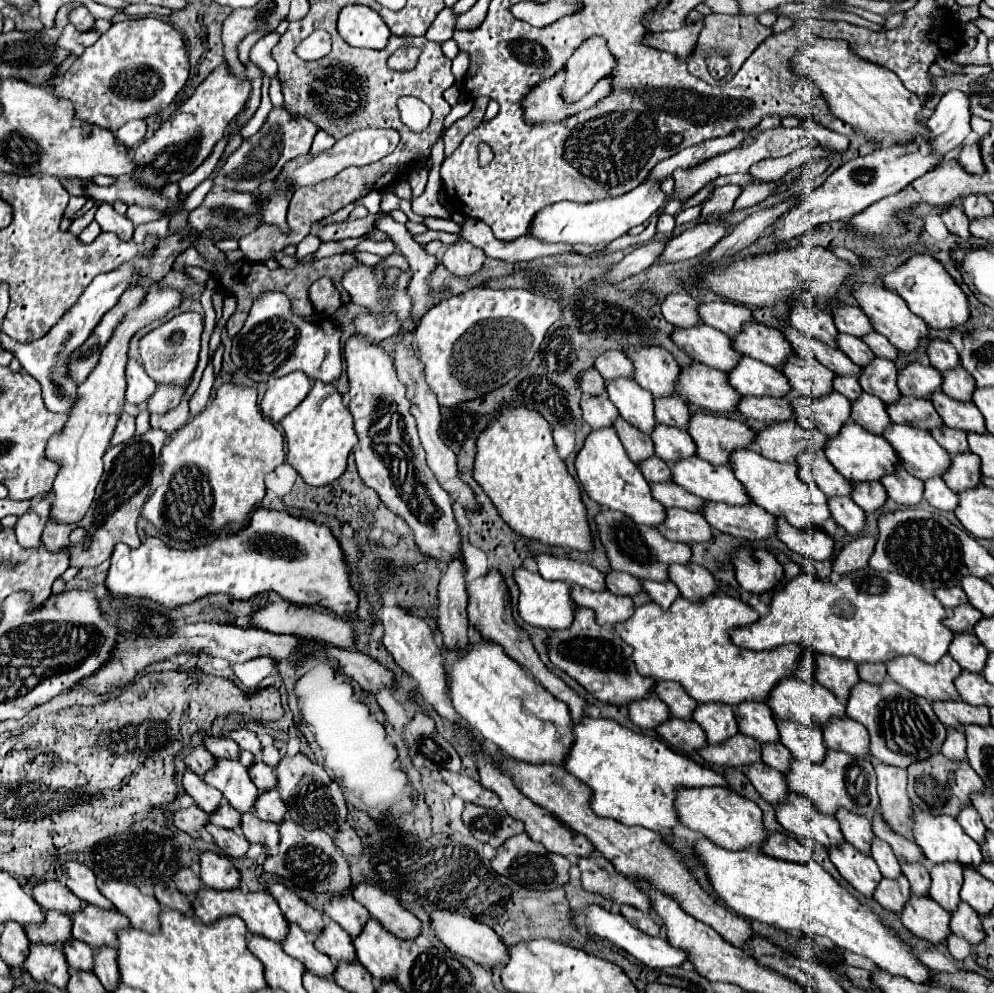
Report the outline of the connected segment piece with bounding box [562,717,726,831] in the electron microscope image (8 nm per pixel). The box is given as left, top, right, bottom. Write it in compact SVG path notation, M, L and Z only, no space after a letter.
M584 717L580 723L572 723L572 735L574 743L562 761L562 769L572 773L578 781L586 783L592 789L590 807L598 817L610 817L624 825L642 825L652 831L660 829L672 829L678 825L678 817L674 811L674 791L676 787L712 787L712 785L726 785L726 781L714 773L712 769L706 769L688 757L674 753L668 749L662 741L652 739L642 733L634 733L616 721L608 719L590 719Z

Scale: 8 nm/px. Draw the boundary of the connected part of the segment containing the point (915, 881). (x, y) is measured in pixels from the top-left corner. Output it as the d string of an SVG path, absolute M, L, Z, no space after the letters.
M900 863L902 873L906 875L906 879L910 881L912 893L918 897L928 897L928 889L930 889L930 873L928 867L922 863Z

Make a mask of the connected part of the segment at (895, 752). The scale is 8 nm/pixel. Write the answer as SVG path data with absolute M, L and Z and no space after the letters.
M890 679L882 685L860 681L852 689L846 705L846 715L868 729L872 741L870 751L878 761L902 769L908 769L912 763L940 753L940 747L946 739L946 727L938 721L932 705Z

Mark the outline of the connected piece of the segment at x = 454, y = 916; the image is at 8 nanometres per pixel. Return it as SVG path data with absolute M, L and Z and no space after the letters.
M432 911L430 913L430 919L432 919L432 927L436 929L436 937L456 955L462 955L462 957L468 957L472 961L476 961L478 965L482 967L488 967L488 969L502 969L500 963L506 963L506 953L508 953L508 947L506 943L496 935L496 931L480 921L474 921L470 917L464 917L464 915L458 915L458 913L450 913L450 911Z

